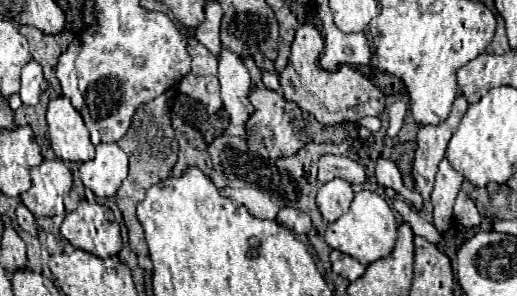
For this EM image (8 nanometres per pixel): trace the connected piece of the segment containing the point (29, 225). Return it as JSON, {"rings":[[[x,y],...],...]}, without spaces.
{"rings":[[[18,204],[18,208],[16,208],[16,222],[18,222],[20,228],[26,230],[28,234],[32,234],[32,236],[38,234],[36,218],[34,218],[34,214],[32,214],[24,204]]]}

